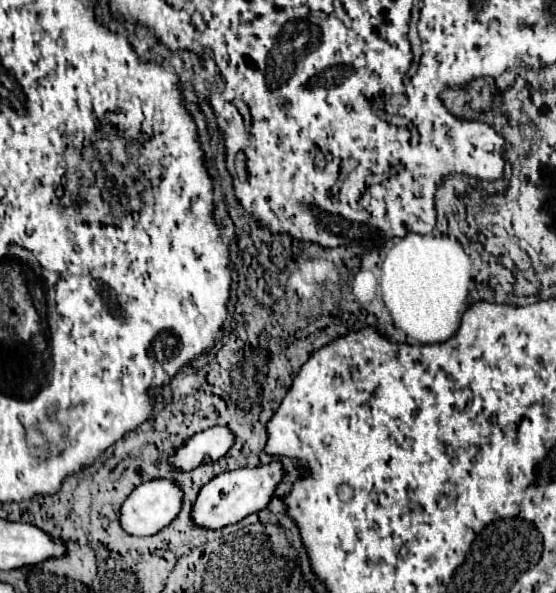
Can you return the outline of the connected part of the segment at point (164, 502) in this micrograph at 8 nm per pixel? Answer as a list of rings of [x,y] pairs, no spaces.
[[[149,480],[137,486],[121,506],[119,524],[131,536],[153,536],[161,528],[165,528],[181,508],[181,490],[173,480]]]

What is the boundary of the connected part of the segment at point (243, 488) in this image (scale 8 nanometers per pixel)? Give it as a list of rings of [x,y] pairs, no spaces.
[[[271,462],[265,466],[255,466],[255,468],[239,468],[233,472],[225,472],[215,476],[211,482],[207,482],[193,508],[191,508],[191,522],[197,528],[207,528],[207,530],[219,530],[229,524],[237,524],[245,516],[259,512],[267,506],[275,486],[279,484],[283,476],[283,466],[279,462]]]

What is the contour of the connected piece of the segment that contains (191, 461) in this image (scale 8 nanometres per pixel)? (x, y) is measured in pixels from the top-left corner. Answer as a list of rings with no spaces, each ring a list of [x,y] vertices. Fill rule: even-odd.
[[[223,426],[207,428],[199,434],[187,438],[175,452],[169,456],[169,466],[177,472],[191,472],[193,468],[215,462],[227,454],[231,448],[231,432]]]

